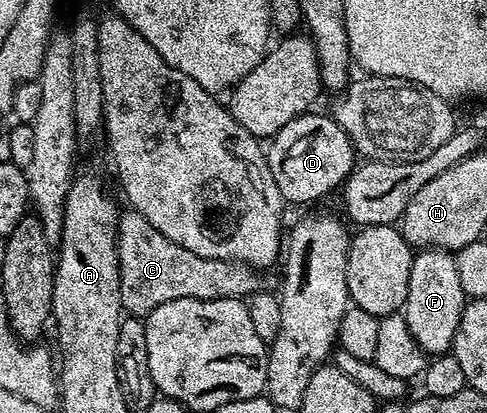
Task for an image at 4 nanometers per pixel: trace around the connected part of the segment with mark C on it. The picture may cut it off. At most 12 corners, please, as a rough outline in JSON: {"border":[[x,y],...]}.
{"border":[[117,218],[119,295],[146,318],[175,299],[248,299],[262,274]]}

